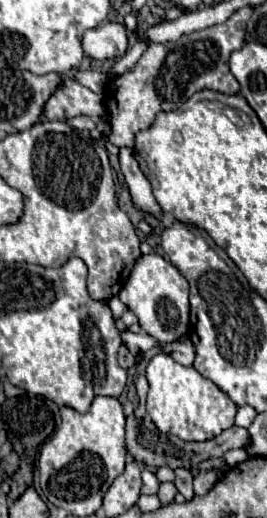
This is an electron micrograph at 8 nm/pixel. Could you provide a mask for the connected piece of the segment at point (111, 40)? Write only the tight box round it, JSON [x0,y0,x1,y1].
[83,21,127,61]

